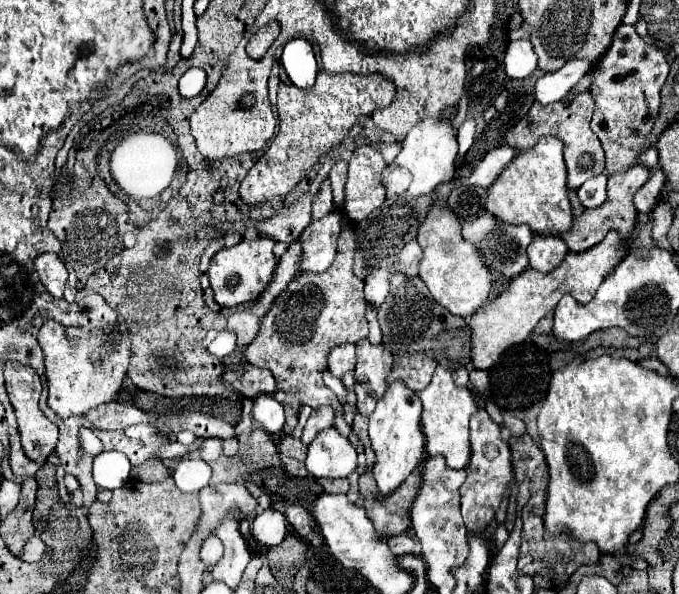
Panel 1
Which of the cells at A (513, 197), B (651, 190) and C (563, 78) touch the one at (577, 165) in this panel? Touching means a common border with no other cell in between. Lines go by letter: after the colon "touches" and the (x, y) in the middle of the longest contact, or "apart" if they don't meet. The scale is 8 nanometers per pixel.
A: touches (563, 153)
B: apart
C: touches (547, 104)

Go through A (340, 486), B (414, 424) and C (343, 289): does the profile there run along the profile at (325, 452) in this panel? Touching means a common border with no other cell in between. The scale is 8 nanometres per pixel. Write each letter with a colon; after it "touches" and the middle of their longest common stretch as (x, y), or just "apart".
A: touches (331, 478)
B: apart
C: touches (340, 431)

